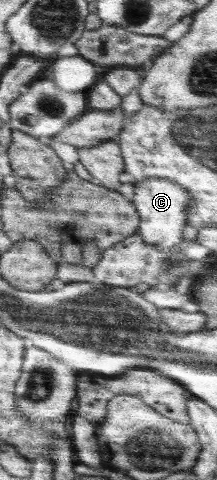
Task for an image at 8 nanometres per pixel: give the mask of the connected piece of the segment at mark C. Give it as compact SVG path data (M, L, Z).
M158 177L138 182L134 186L134 206L140 216L139 231L141 238L161 250L176 248L183 241L183 231L187 225L186 208L190 204L191 193L176 182L161 180Z

